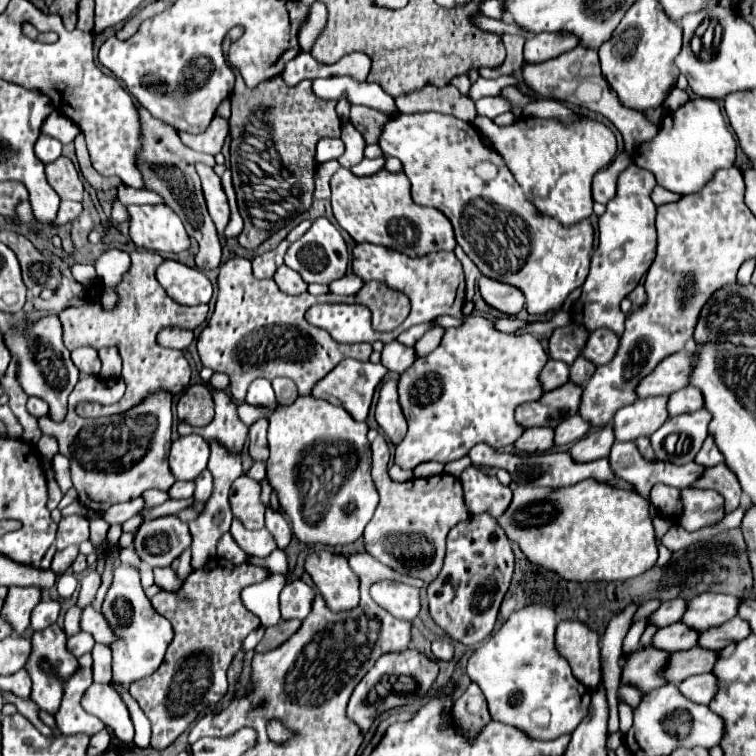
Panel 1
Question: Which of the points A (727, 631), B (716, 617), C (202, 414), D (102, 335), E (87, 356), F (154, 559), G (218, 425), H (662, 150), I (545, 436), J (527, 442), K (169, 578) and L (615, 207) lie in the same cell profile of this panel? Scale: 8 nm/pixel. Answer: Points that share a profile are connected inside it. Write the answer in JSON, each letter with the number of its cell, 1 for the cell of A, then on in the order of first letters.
{"A":1,"B":2,"C":3,"D":4,"E":5,"F":6,"G":7,"H":8,"I":9,"J":9,"K":10,"L":11}

